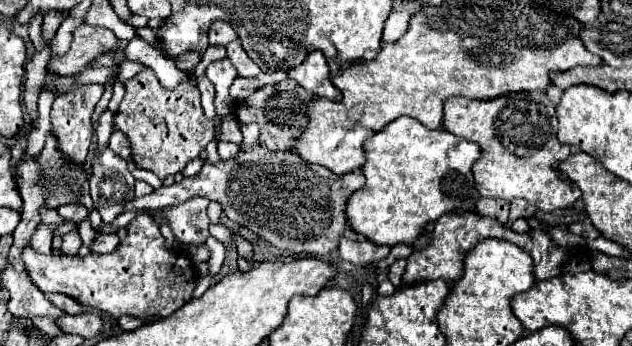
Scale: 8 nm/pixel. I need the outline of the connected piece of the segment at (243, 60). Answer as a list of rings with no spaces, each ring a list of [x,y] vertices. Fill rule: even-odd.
[[[235,40],[235,42],[231,42],[227,46],[227,56],[233,62],[233,66],[237,68],[239,76],[257,76],[257,74],[261,74],[259,66],[247,56],[247,52],[243,50],[243,46],[241,46],[239,40]]]

